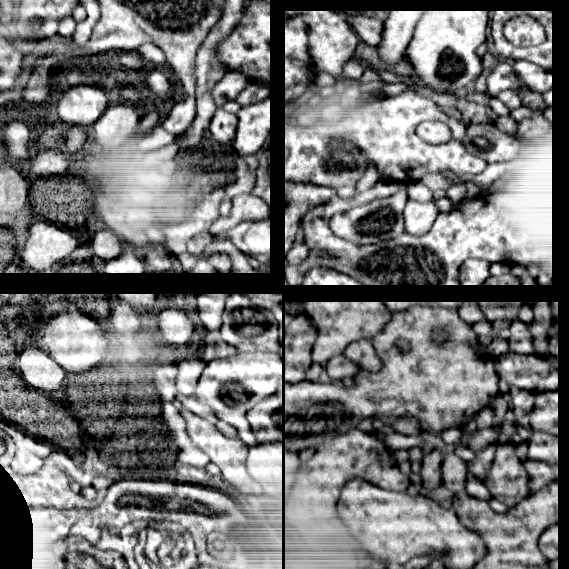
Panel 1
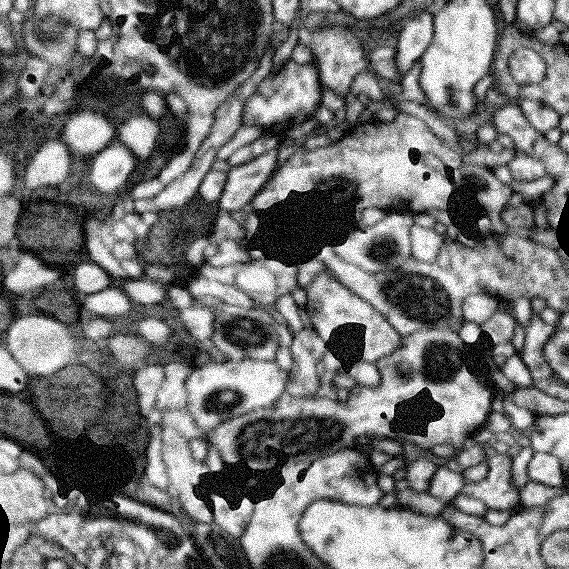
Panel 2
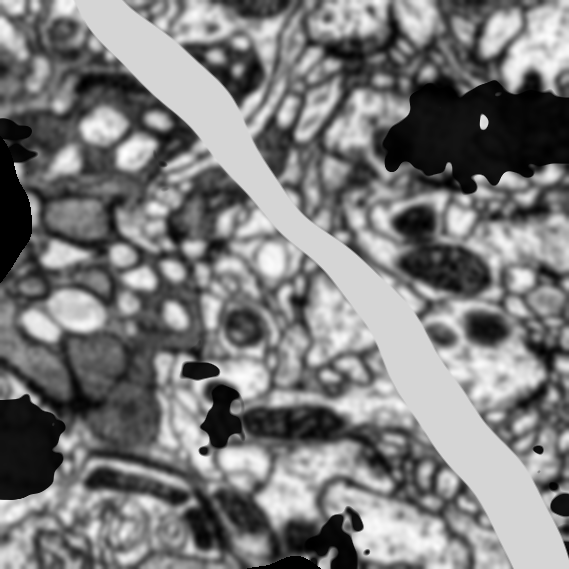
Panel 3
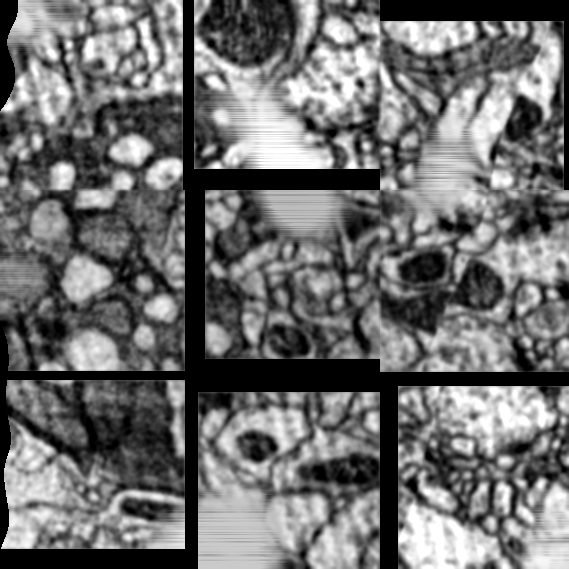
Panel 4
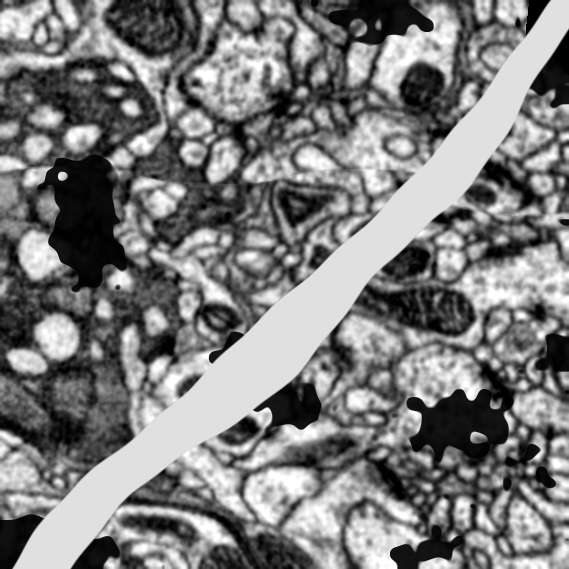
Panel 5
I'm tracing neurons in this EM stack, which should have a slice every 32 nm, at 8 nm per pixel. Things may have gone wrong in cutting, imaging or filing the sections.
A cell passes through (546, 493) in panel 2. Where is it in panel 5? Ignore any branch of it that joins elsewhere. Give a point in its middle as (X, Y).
(554, 513)

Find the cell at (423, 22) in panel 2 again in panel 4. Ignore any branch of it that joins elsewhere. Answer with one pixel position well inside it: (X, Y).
(460, 107)

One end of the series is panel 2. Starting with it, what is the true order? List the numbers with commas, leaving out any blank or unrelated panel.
2, 3, 1, 4, 5

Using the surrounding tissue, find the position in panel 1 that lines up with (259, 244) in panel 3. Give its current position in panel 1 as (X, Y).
(245, 228)

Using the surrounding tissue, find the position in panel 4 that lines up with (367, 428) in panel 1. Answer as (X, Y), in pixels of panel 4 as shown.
(410, 479)

